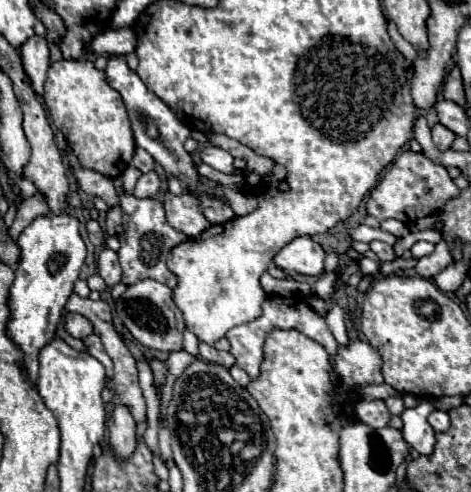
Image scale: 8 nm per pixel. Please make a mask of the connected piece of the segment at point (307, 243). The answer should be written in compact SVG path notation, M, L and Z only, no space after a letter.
M299 236L283 246L273 262L283 270L293 270L303 276L321 276L325 268L325 250L309 236Z

